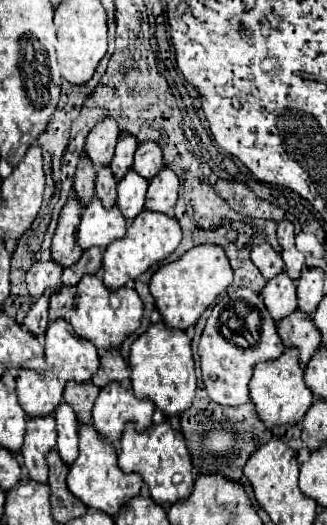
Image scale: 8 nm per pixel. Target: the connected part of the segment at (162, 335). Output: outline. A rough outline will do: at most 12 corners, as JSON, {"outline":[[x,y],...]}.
{"outline":[[152,323],[130,347],[130,383],[166,417],[192,405],[186,331]]}

